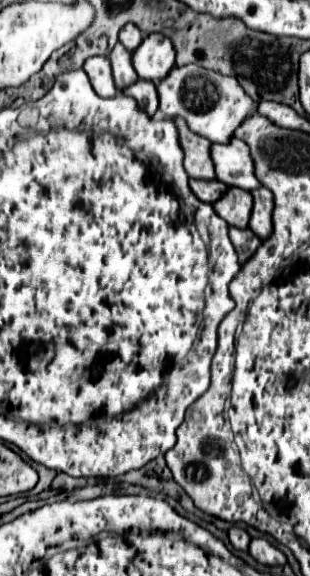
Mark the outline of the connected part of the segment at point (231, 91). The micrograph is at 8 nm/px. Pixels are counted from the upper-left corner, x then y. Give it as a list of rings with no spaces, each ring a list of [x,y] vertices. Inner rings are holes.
[[[198,65],[174,67],[168,77],[158,81],[158,95],[164,117],[182,117],[194,133],[208,137],[212,143],[228,143],[234,137],[234,131],[258,107],[258,101],[252,101],[252,97],[244,93],[236,77],[220,75]]]

